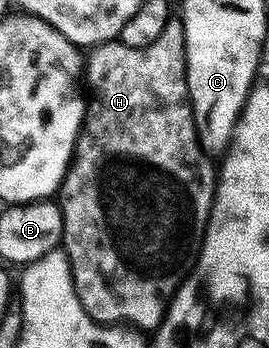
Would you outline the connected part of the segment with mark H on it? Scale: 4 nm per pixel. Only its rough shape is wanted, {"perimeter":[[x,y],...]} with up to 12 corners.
{"perimeter":[[172,16],[93,47],[62,181],[88,316],[153,332],[214,207]]}

